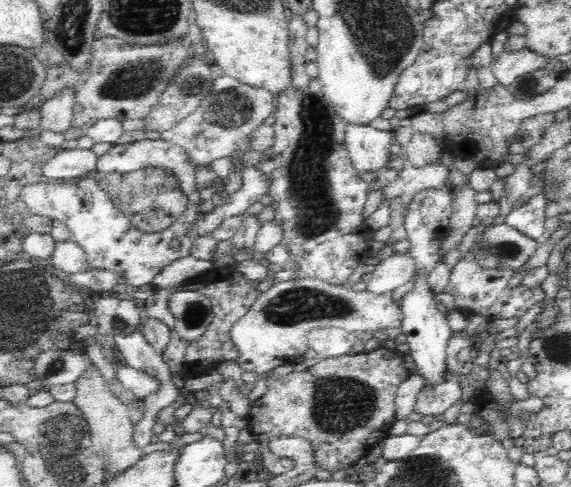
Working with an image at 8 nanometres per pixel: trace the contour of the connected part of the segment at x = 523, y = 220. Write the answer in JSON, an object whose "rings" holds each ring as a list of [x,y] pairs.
{"rings":[[[538,194],[531,197],[525,205],[511,210],[504,223],[525,234],[525,237],[536,240],[545,232],[546,209],[545,196]]]}

